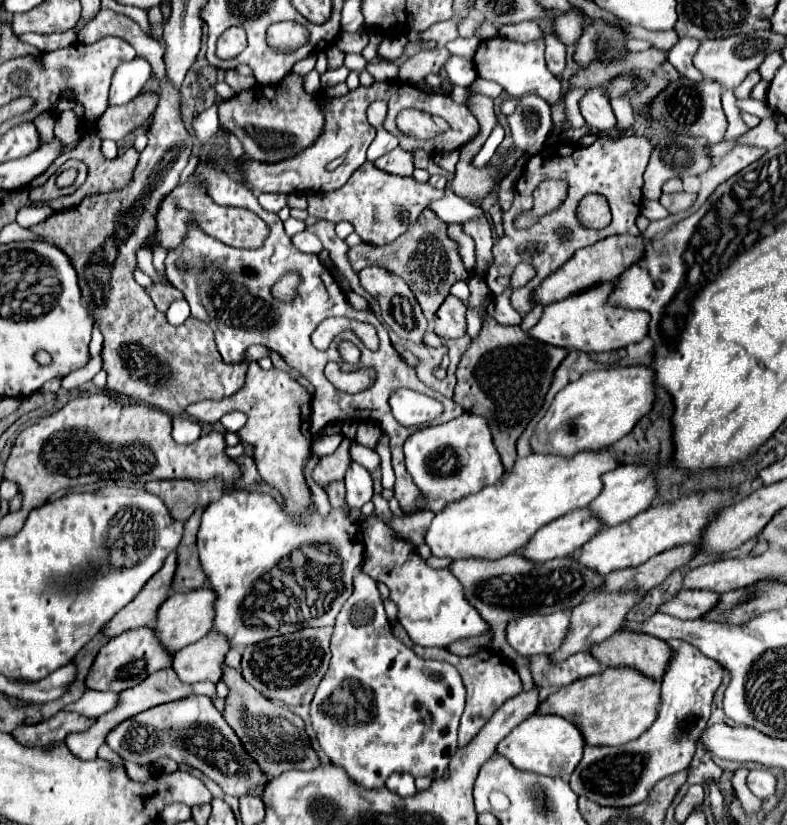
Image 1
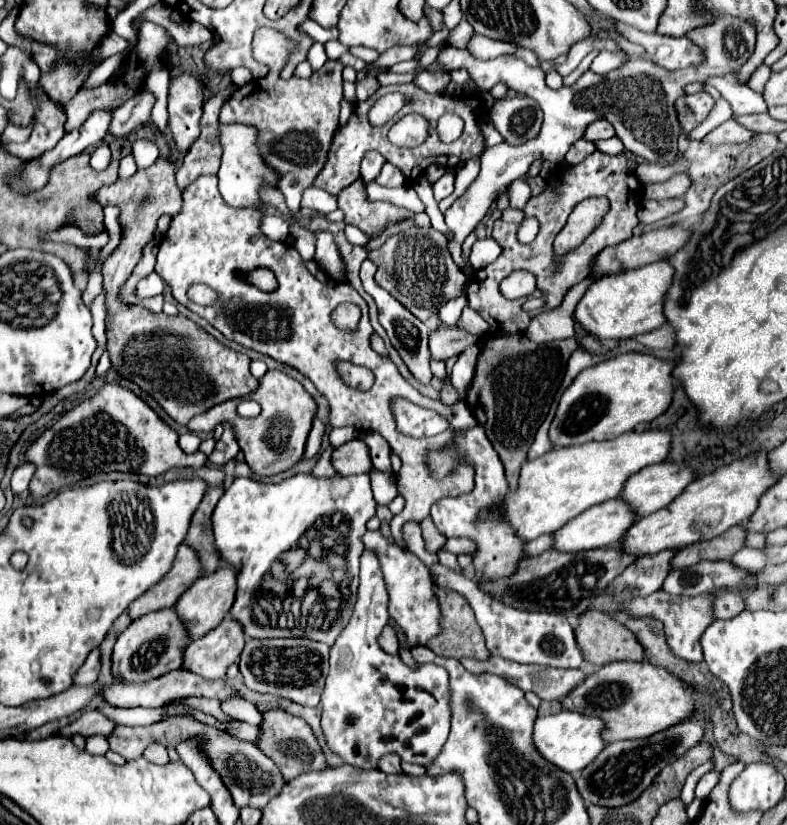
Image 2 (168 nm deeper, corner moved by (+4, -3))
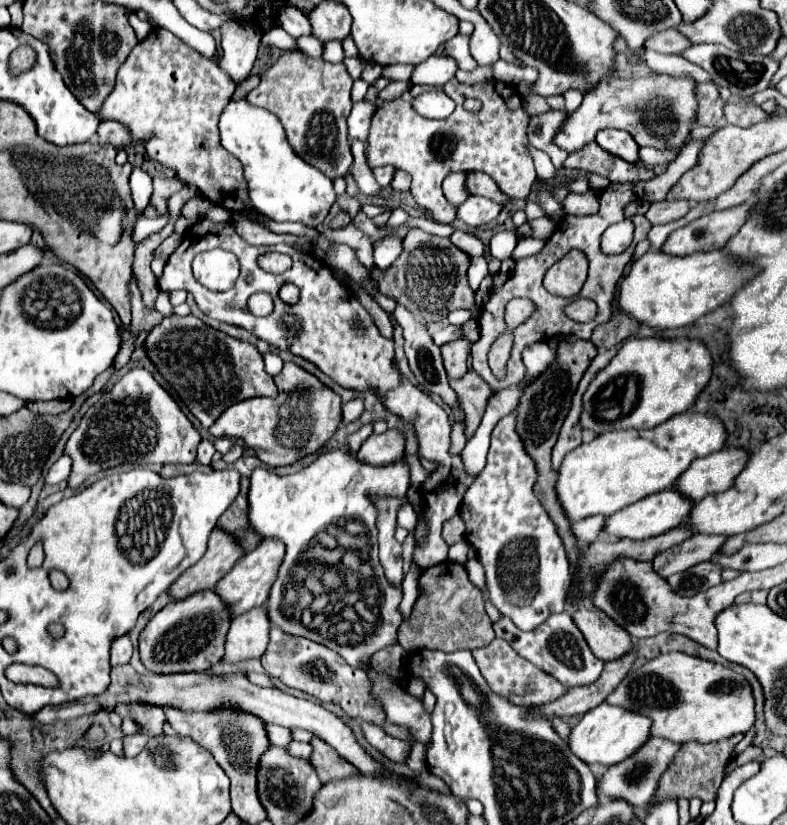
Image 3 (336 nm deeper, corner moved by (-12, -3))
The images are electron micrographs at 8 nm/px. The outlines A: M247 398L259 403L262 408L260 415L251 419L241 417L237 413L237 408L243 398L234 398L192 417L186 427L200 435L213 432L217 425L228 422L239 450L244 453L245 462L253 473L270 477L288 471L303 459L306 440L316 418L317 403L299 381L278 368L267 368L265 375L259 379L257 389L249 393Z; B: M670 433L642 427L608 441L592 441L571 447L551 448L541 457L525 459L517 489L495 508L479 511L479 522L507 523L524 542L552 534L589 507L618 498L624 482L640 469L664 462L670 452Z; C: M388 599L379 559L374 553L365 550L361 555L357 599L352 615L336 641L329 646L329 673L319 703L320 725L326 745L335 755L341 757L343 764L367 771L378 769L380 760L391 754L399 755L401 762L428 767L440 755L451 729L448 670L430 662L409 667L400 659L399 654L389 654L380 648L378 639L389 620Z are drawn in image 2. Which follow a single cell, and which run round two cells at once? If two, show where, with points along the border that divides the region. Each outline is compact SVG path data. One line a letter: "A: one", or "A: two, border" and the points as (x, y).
A: one
B: one
C: one

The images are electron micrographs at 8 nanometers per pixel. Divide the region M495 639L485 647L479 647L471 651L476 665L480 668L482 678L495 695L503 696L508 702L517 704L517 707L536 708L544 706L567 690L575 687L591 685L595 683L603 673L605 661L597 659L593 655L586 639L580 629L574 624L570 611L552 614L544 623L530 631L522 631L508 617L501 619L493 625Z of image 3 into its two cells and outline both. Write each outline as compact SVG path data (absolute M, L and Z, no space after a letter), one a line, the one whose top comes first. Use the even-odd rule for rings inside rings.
M568 610L550 615L539 627L530 631L520 630L516 624L512 623L512 620L503 616L493 625L493 628L495 638L504 639L510 647L519 653L520 657L524 657L544 673L552 675L559 683L563 683L567 690L591 685L603 673L605 661L601 661L593 655Z
M495 638L488 646L474 649L471 653L477 667L480 668L482 678L486 680L486 684L492 692L495 692L495 695L503 696L503 699L508 702L517 704L517 707L544 706L544 704L559 699L567 692L567 687L564 687L563 683L559 683L552 675L544 673L536 665L524 657L520 657L519 653L504 639Z

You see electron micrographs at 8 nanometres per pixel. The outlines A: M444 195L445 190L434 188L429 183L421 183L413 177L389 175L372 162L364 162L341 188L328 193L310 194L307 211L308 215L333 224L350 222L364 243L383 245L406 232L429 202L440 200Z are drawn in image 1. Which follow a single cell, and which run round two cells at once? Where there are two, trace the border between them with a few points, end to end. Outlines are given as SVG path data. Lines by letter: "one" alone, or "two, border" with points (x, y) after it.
A: one

